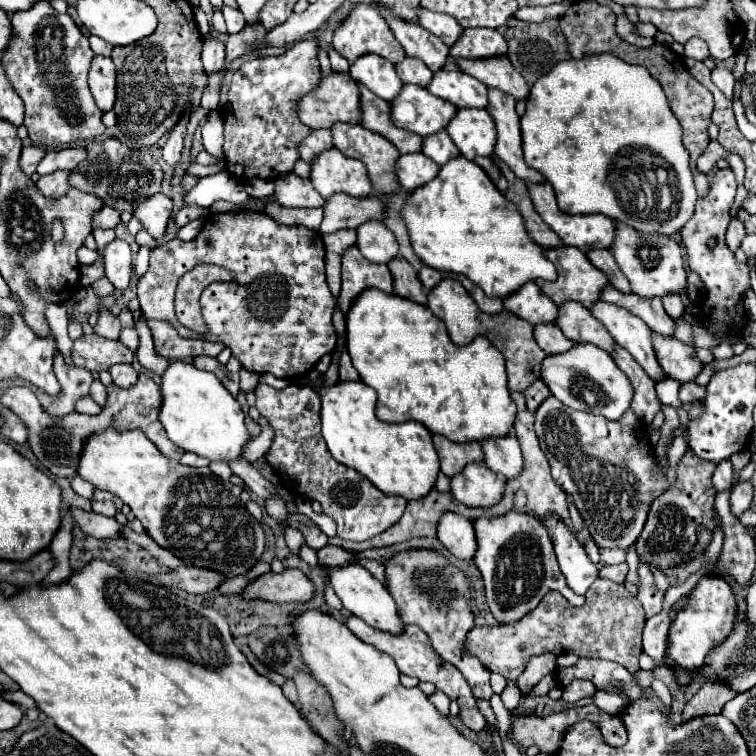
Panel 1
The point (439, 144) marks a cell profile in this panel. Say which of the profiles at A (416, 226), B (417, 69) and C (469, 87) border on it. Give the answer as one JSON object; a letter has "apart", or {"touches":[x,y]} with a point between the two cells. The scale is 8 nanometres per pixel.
{"A":{"touches":[449,159]},"B":"apart","C":"apart"}

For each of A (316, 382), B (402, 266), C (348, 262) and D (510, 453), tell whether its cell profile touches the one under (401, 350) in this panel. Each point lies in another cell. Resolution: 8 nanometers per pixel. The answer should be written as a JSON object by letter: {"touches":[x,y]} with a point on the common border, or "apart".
{"A":{"touches":[389,421]},"B":{"touches":[409,299]},"C":{"touches":[365,289]},"D":{"touches":[495,437]}}

